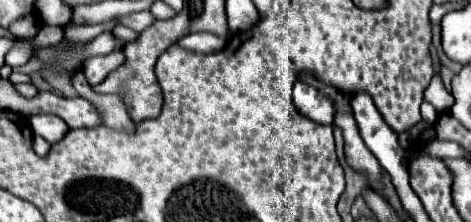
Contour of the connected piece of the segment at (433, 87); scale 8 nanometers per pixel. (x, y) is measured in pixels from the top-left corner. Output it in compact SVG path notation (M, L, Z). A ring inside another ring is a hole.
M441 77L432 78L428 89L426 89L424 99L426 99L428 103L432 103L432 105L438 109L438 113L448 113L450 107L452 107L452 103L454 103L452 93L446 91Z

